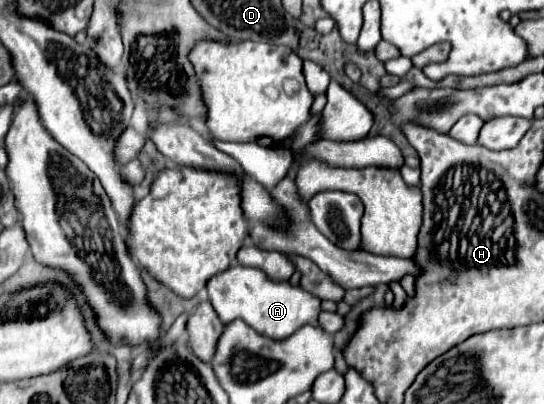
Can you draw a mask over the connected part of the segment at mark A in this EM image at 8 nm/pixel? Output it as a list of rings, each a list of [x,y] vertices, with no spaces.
[[[243,265],[229,267],[227,271],[213,275],[207,281],[207,291],[209,291],[209,301],[213,303],[213,309],[217,311],[223,323],[229,323],[233,319],[243,319],[259,333],[275,339],[289,337],[301,325],[307,323],[317,325],[317,315],[321,311],[319,297],[305,293],[301,287],[289,285],[289,281],[285,283],[269,281],[269,277],[261,273],[261,269],[249,269]]]

